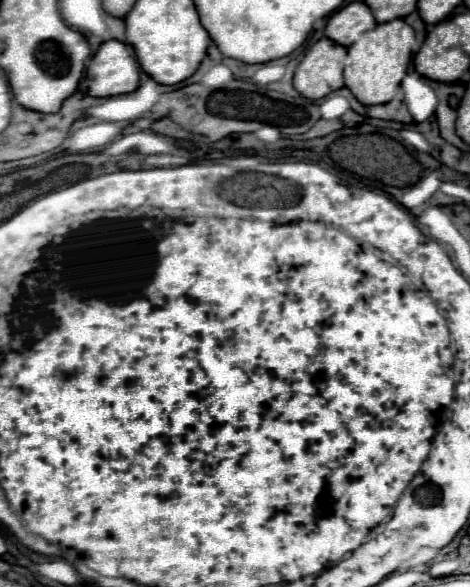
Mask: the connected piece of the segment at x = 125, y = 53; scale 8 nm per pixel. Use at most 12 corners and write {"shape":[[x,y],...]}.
{"shape":[[108,40],[90,58],[88,94],[108,98],[138,88],[128,44]]}

